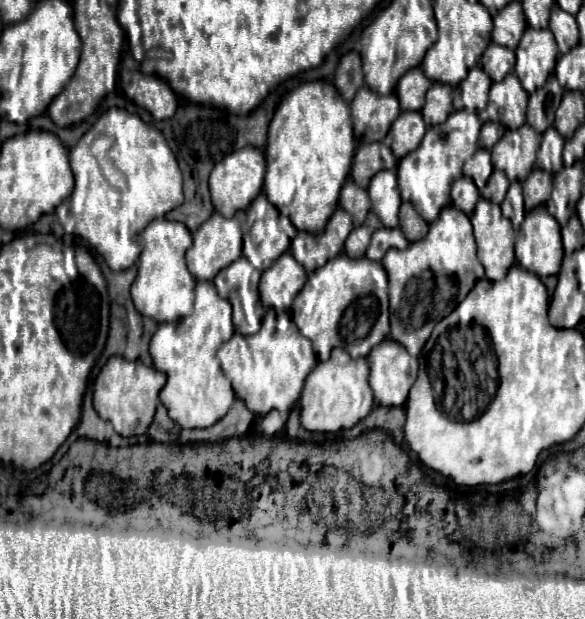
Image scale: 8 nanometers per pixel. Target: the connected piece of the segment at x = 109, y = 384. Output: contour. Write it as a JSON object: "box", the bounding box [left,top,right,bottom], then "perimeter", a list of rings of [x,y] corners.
{"box":[94,356,166,436],"perimeter":[[[112,356],[106,366],[100,370],[96,382],[94,382],[94,408],[100,414],[102,420],[108,420],[114,424],[114,430],[122,436],[138,436],[144,434],[153,422],[156,407],[159,404],[160,388],[166,384],[164,372],[158,372],[156,368],[148,368],[142,362],[138,362],[138,378],[136,364],[128,362],[122,356]]]}

